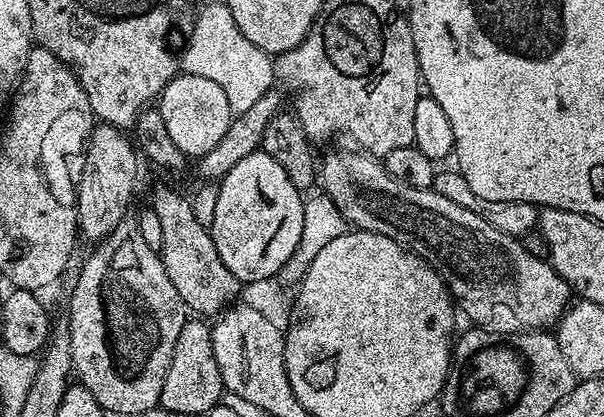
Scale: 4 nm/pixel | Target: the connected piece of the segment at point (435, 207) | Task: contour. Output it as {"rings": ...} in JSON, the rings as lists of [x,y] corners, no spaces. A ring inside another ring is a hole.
{"rings":[[[333,149],[325,158],[319,161],[319,185],[328,197],[335,203],[335,207],[345,217],[346,222],[354,230],[364,231],[366,233],[378,233],[379,235],[387,235],[387,239],[395,239],[395,243],[404,245],[406,249],[410,249],[413,253],[425,260],[426,263],[433,268],[449,288],[449,295],[453,298],[456,308],[461,309],[470,317],[474,326],[487,329],[491,333],[500,333],[508,335],[510,333],[524,333],[526,331],[549,331],[560,321],[561,316],[565,314],[565,310],[571,304],[571,290],[566,281],[554,271],[548,260],[537,258],[527,251],[527,248],[518,238],[511,235],[503,235],[503,231],[495,231],[495,227],[491,227],[491,223],[487,223],[487,219],[483,219],[479,215],[475,215],[475,211],[471,211],[467,207],[463,207],[459,203],[451,203],[451,199],[443,199],[443,195],[439,195],[432,189],[416,189],[415,187],[407,187],[403,183],[399,183],[392,175],[385,170],[384,164],[376,156],[370,155],[364,151],[356,151],[352,153],[349,149]]]}

